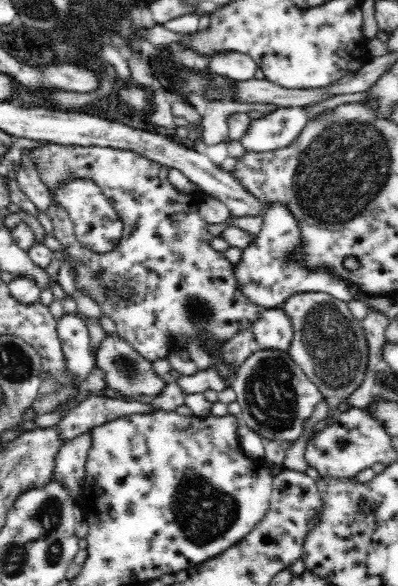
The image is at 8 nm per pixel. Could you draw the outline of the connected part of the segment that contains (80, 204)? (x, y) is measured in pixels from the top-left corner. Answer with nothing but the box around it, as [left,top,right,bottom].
[52,180,123,253]

